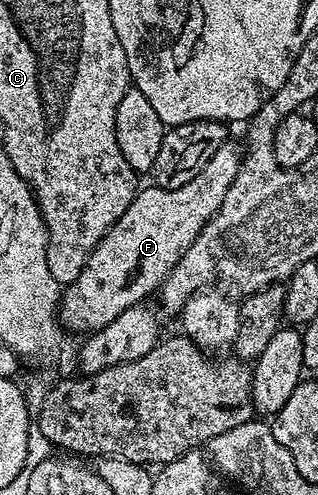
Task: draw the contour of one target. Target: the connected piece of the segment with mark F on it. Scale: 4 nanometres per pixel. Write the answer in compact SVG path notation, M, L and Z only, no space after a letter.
M229 139L214 151L210 163L190 179L190 183L185 183L183 187L177 189L158 189L155 187L141 188L136 197L126 207L126 211L116 220L114 227L101 241L96 244L94 251L88 256L86 267L82 267L82 275L74 279L72 285L63 290L60 298L60 307L58 310L58 321L61 326L68 329L84 329L83 331L95 331L126 311L129 307L143 302L146 295L155 294L168 278L168 273L182 259L182 255L198 239L202 227L222 207L222 199L226 191L230 191L230 183L240 170L240 159L242 156L241 146L234 143L235 140Z

